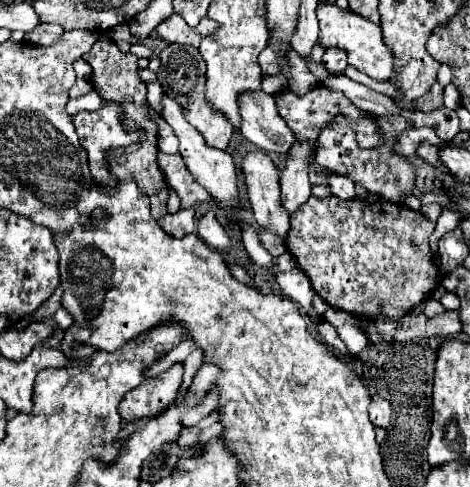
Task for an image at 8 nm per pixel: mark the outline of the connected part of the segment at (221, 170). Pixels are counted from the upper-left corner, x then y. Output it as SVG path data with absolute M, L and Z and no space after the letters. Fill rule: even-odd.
M163 96L163 118L165 122L173 128L175 136L179 138L179 154L183 156L187 168L191 170L191 174L195 176L195 180L213 196L213 200L217 202L219 208L233 212L233 208L237 206L237 170L233 166L233 158L229 152L225 150L217 150L217 148L209 148L203 140L203 136L199 132L195 132L195 128L185 120L183 116L183 108L177 100L171 100L169 96Z

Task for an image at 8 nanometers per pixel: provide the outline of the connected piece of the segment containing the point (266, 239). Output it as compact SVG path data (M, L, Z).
M259 228L259 240L263 244L263 248L271 254L271 256L279 257L287 248L285 248L285 240L279 236L273 236L273 232L267 232L267 228Z

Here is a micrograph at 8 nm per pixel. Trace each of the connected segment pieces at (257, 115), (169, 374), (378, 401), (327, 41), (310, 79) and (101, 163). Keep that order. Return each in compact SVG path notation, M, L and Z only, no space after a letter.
M245 92L239 98L241 134L257 148L285 154L293 144L293 132L277 114L275 100L265 92Z
M177 362L169 370L165 370L159 378L145 380L127 396L123 396L119 404L119 416L123 422L139 420L143 416L159 416L163 408L169 408L179 392L183 376L183 364Z
M373 396L369 406L369 420L375 428L387 428L391 422L391 404L381 396Z
M323 4L317 8L317 18L319 18L319 28L321 28L321 34L319 34L319 42L325 46L325 48L331 48L331 46L339 46L343 50L347 50L349 54L349 66L357 68L359 72L367 74L369 78L377 80L377 82L387 82L391 80L393 76L393 52L383 44L383 36L381 36L381 26L379 24L373 24L369 20L365 20L363 16L357 16L355 12L351 10L341 10L337 8L335 4L329 6L329 4Z
M291 50L287 54L287 64L291 68L291 74L289 74L289 90L297 92L297 94L307 94L307 90L311 90L311 86L319 84L317 78L307 70L303 58Z
M103 104L97 112L79 112L73 118L75 132L81 146L89 154L89 170L99 184L111 184L113 176L105 162L105 150L109 146L127 146L139 142L139 132L127 132L121 124L121 106Z

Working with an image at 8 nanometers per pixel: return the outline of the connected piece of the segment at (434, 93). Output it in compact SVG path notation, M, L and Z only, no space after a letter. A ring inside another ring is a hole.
M433 84L433 88L425 96L413 100L413 106L417 110L437 110L437 108L443 108L443 86L441 84Z

